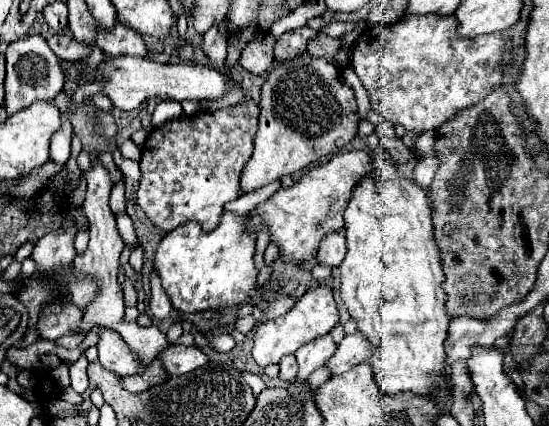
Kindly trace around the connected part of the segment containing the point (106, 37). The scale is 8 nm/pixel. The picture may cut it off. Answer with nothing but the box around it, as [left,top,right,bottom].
[96,21,146,57]

